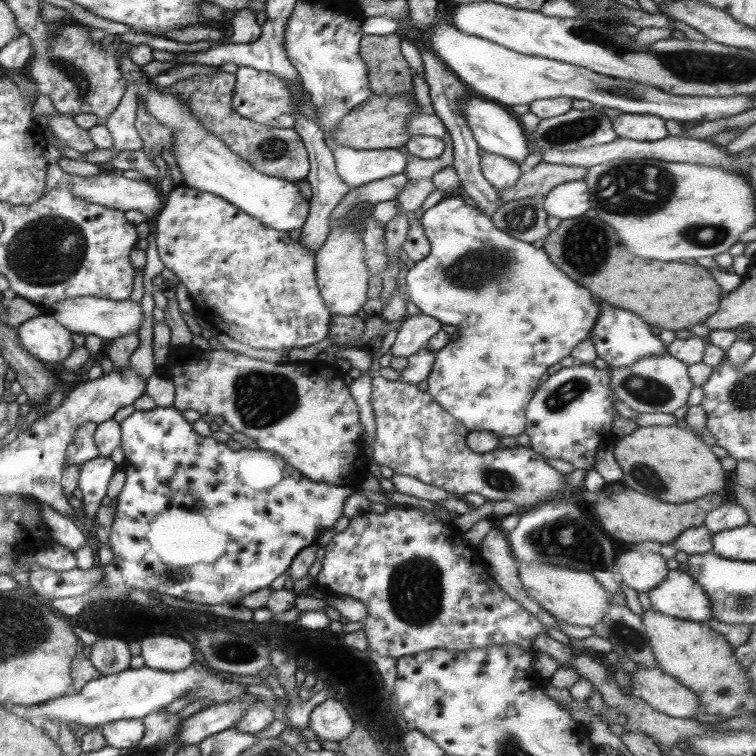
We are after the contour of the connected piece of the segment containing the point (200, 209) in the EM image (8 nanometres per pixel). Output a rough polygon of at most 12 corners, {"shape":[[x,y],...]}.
{"shape":[[174,186],[159,260],[257,354],[326,337],[314,256]]}

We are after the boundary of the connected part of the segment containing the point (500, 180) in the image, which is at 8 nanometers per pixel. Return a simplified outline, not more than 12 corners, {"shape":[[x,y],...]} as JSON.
{"shape":[[498,154],[480,156],[483,179],[496,191],[519,179],[522,166]]}

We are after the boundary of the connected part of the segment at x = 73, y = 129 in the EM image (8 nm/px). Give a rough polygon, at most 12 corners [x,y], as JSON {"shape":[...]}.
{"shape":[[73,118],[47,119],[56,138],[81,154],[97,149]]}

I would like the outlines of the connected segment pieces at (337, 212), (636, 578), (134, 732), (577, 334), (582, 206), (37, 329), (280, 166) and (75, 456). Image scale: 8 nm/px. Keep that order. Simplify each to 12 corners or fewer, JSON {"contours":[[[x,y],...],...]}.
{"contours":[[[407,178],[373,180],[350,189],[331,211],[328,226],[359,202],[377,203],[397,198]],[[623,550],[617,580],[649,592],[668,573],[659,553]],[[119,720],[99,732],[116,752],[143,737],[142,720]],[[461,197],[419,222],[408,301],[459,337],[429,396],[525,430],[599,300]],[[583,179],[555,186],[543,197],[545,213],[560,221],[590,208]],[[46,314],[15,331],[42,364],[62,362],[72,333]],[[233,74],[161,90],[260,174],[293,184],[309,165],[291,127],[241,118]],[[84,422],[66,446],[65,463],[75,466],[98,457],[97,424]]]}

